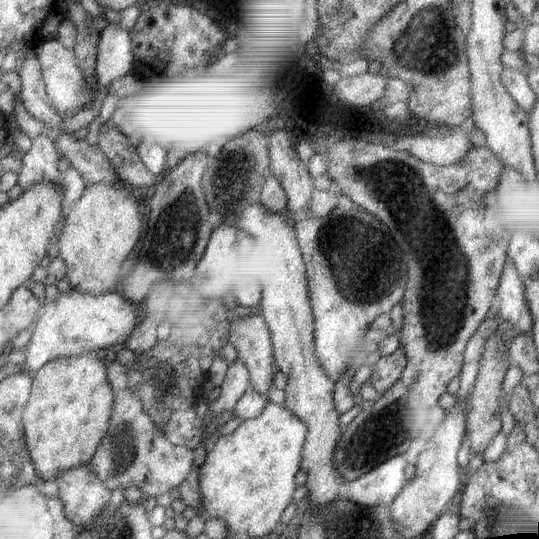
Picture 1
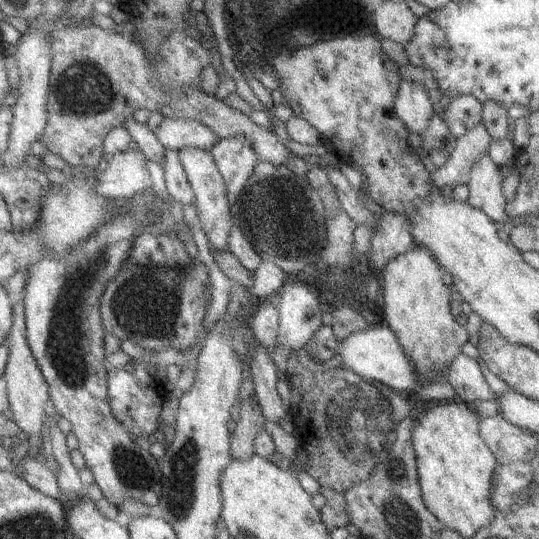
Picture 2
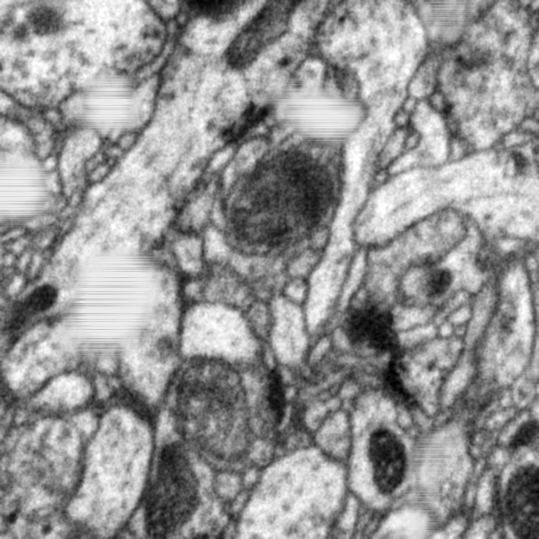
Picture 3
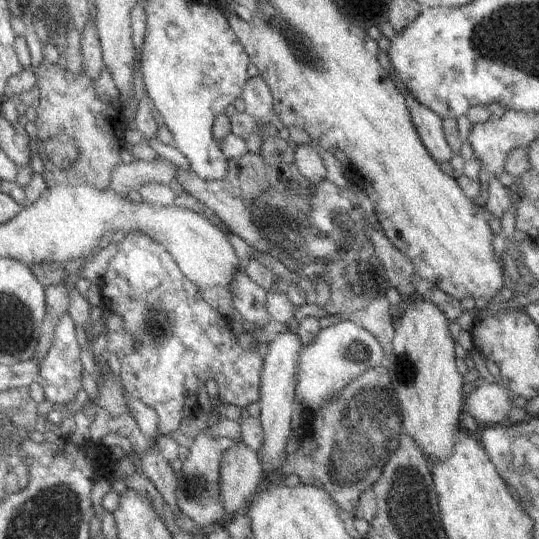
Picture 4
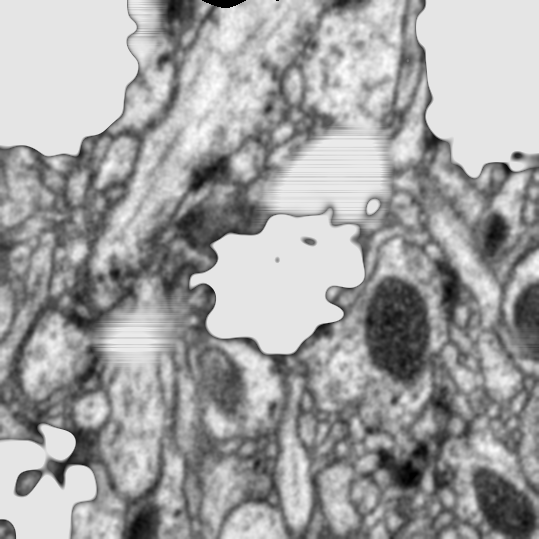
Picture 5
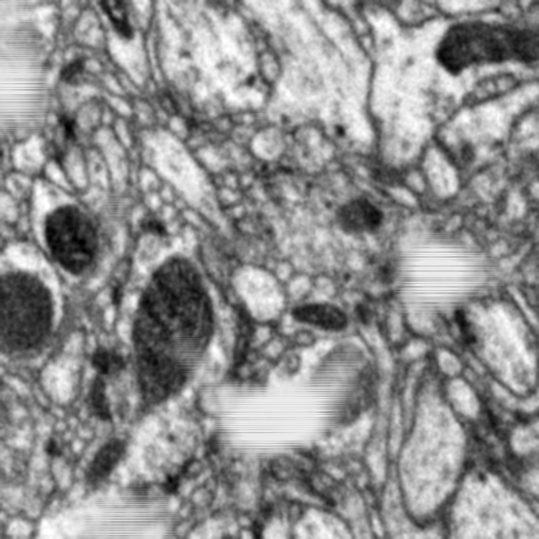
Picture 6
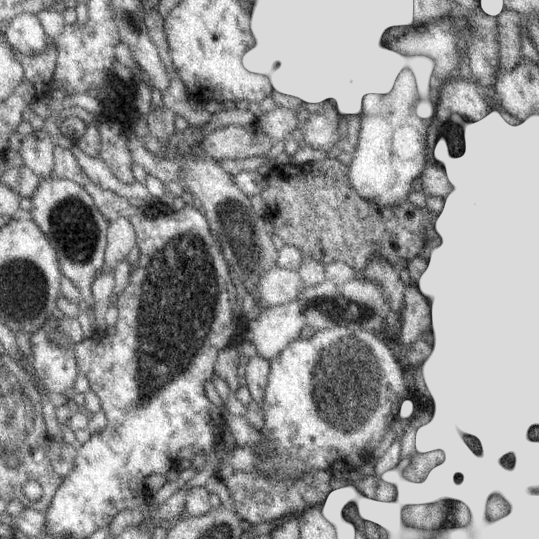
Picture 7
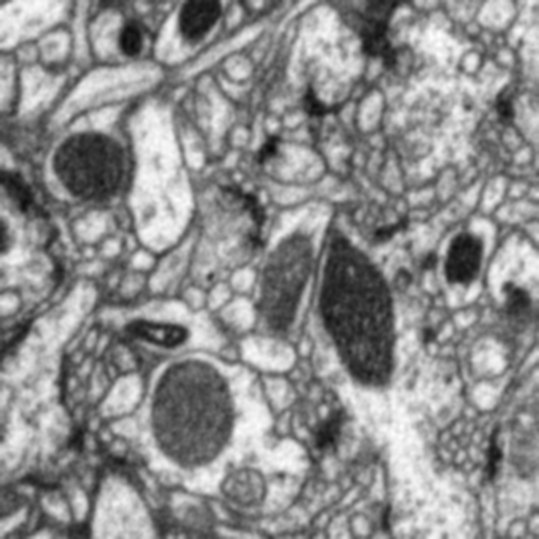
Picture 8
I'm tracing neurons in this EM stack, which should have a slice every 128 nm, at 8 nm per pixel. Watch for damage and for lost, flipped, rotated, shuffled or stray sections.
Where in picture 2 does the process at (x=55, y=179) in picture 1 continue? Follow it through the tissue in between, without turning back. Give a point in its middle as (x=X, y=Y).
(x=484, y=182)

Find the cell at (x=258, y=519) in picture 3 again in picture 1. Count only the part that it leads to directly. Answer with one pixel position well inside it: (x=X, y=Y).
(x=248, y=480)

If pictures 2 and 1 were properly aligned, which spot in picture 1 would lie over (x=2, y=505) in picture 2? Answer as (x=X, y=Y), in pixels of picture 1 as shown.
(x=509, y=471)

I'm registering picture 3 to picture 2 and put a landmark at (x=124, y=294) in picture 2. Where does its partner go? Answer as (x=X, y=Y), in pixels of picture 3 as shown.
(x=447, y=267)

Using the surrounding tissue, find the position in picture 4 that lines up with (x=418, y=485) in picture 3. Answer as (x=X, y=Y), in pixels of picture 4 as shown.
(x=160, y=511)

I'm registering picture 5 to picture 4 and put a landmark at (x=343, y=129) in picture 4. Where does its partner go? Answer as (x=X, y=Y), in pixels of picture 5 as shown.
(x=212, y=137)

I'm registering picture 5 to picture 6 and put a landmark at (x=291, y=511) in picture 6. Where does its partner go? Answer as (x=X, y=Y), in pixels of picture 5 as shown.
(x=276, y=517)

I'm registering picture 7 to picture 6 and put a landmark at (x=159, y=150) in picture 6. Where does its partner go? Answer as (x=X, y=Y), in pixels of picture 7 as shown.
(x=156, y=139)

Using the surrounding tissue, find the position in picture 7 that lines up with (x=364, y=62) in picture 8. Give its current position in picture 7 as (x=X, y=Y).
(x=178, y=39)

